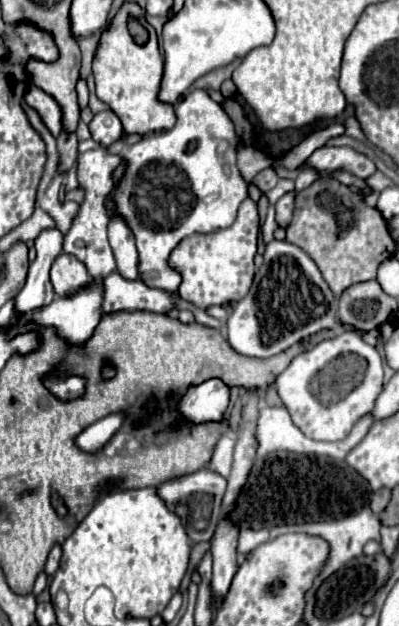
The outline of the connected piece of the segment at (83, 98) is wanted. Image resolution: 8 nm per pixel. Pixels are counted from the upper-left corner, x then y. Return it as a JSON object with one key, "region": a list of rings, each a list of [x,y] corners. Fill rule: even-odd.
{"region":[[[79,78],[79,81],[77,81],[77,85],[75,88],[78,95],[79,108],[80,110],[82,110],[88,106],[89,101],[89,90],[87,87],[87,82]]]}

